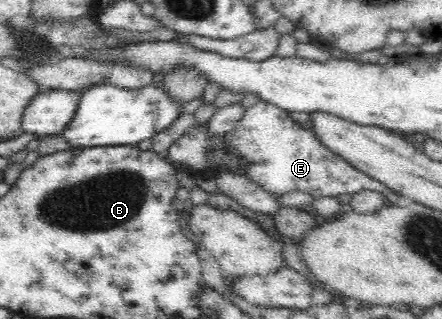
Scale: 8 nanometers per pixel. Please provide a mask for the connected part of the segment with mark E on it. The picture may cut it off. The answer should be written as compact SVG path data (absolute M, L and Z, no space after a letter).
M263 100L245 109L237 127L225 134L222 140L223 147L238 161L242 175L275 197L290 191L309 192L314 198L343 194L349 197L363 190L390 194L381 182L327 150L311 129L300 127L285 110Z

